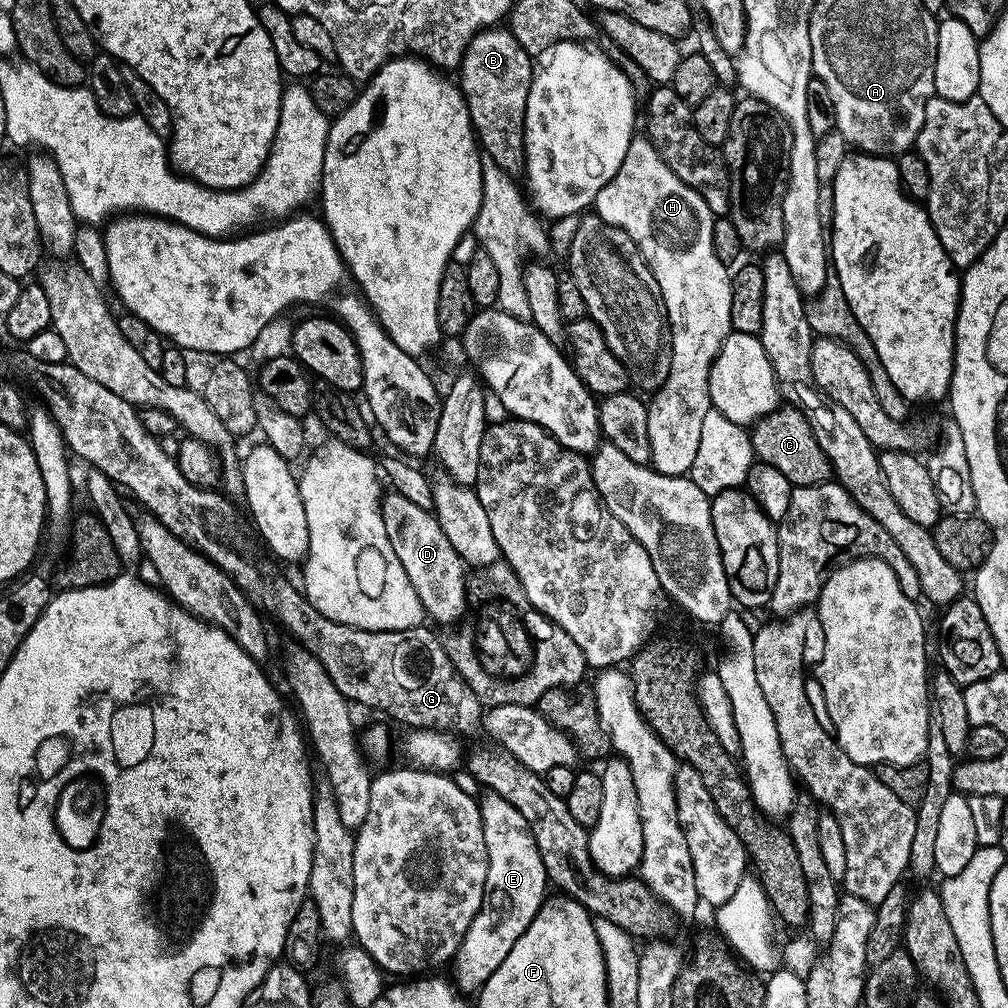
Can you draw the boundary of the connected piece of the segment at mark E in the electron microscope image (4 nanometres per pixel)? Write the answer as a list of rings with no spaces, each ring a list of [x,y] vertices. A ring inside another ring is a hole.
[[[491,790],[479,797],[480,817],[484,823],[486,838],[486,854],[488,855],[488,873],[486,874],[486,891],[484,901],[474,914],[474,922],[470,922],[470,930],[460,943],[451,961],[451,979],[461,993],[479,993],[481,986],[502,966],[506,954],[514,950],[514,942],[522,938],[526,926],[534,922],[534,914],[544,904],[550,881],[542,854],[538,854],[538,846],[532,837],[530,826],[512,803]],[[545,891],[545,892],[544,892]],[[456,979],[456,980],[455,980]]]

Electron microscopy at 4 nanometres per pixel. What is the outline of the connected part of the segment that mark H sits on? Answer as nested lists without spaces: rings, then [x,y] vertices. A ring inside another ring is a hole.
[[[637,134],[633,136],[630,146],[626,150],[626,158],[622,158],[622,169],[618,174],[614,174],[614,178],[610,178],[610,182],[606,182],[606,186],[602,186],[602,190],[598,190],[594,201],[595,215],[601,216],[603,220],[610,226],[618,226],[622,230],[626,230],[626,234],[630,234],[630,238],[638,246],[638,250],[646,258],[646,262],[650,266],[650,270],[654,274],[654,278],[660,287],[660,293],[664,299],[664,305],[668,311],[668,325],[672,328],[672,361],[670,362],[670,374],[666,374],[666,382],[659,388],[657,392],[647,401],[648,406],[648,425],[650,426],[650,450],[652,458],[651,467],[662,474],[670,474],[671,476],[682,476],[688,474],[691,470],[691,464],[694,462],[695,455],[698,454],[699,438],[702,433],[702,422],[705,421],[706,412],[713,409],[710,398],[710,370],[715,358],[719,353],[728,333],[732,331],[732,323],[730,322],[730,294],[732,293],[732,277],[730,275],[729,265],[723,264],[718,258],[718,254],[714,254],[714,230],[712,229],[712,221],[714,219],[710,206],[706,206],[706,202],[702,198],[702,194],[698,194],[698,190],[694,190],[690,186],[686,186],[686,182],[682,182],[682,178],[678,178],[678,174],[674,174],[674,170],[665,167],[664,158],[660,155],[659,148],[647,135]]]

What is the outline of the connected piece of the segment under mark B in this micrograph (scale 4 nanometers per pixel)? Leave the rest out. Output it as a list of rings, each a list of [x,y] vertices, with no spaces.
[[[489,26],[468,44],[464,57],[460,60],[458,83],[464,93],[472,127],[475,128],[478,143],[483,153],[493,158],[494,162],[515,178],[524,176],[524,123],[526,122],[526,98],[530,94],[530,86],[534,75],[534,60],[518,42],[512,31],[504,26]]]

